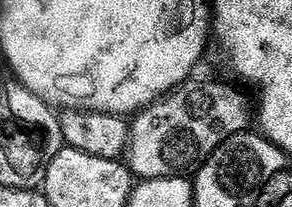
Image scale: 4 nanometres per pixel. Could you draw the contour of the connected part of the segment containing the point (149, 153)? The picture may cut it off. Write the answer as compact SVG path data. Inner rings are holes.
M191 78L165 96L158 97L153 104L149 104L133 117L130 124L130 143L124 156L131 173L139 181L181 177L201 168L220 145L247 131L251 124L252 104L246 101L242 93L234 88L225 88L222 84L201 84L198 78Z

